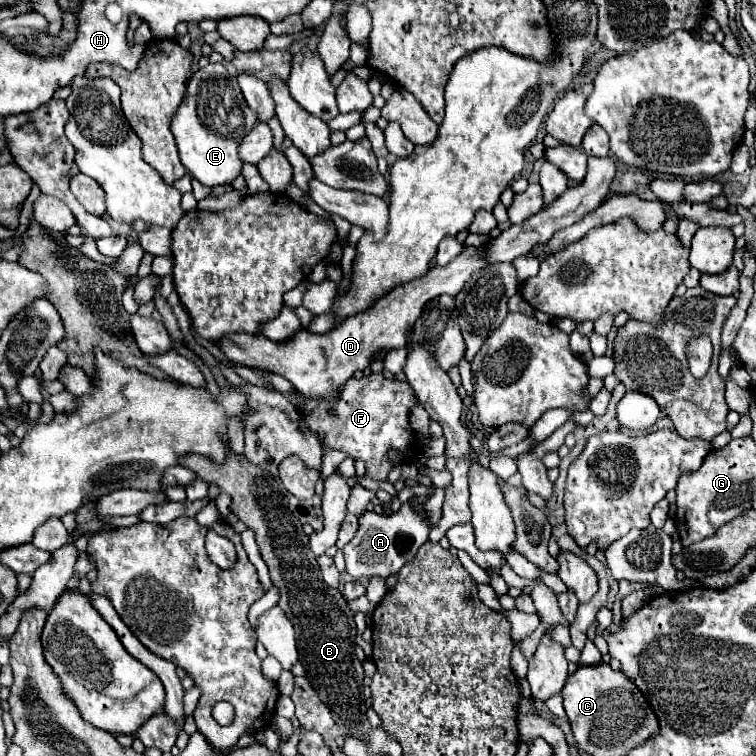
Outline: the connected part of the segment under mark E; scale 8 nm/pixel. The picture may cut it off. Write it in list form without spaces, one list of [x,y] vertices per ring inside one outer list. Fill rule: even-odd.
[[[207,64],[187,82],[183,102],[171,120],[171,132],[187,172],[201,184],[213,188],[217,184],[229,184],[241,174],[243,162],[237,154],[237,144],[241,142],[241,136],[255,126],[255,122],[255,112],[245,104],[237,82],[227,74],[225,66]]]

